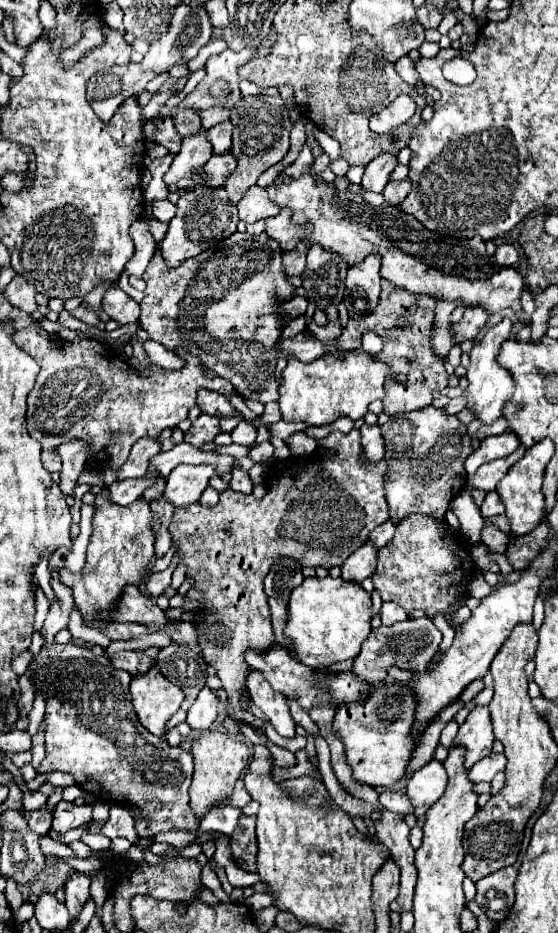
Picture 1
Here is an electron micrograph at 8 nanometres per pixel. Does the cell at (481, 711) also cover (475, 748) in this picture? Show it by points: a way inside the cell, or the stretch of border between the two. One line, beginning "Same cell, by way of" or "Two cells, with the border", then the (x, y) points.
Same cell, by way of (477, 746)

